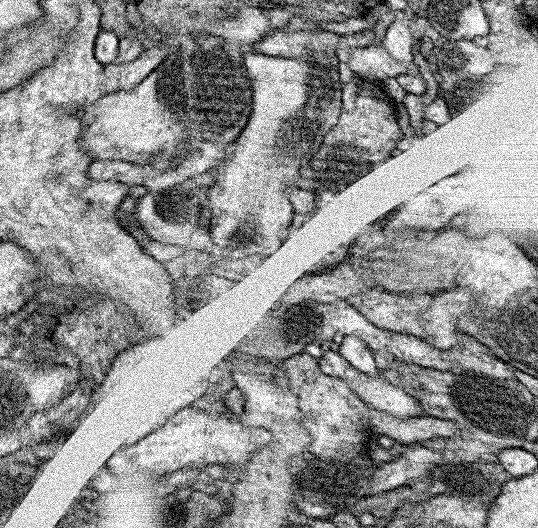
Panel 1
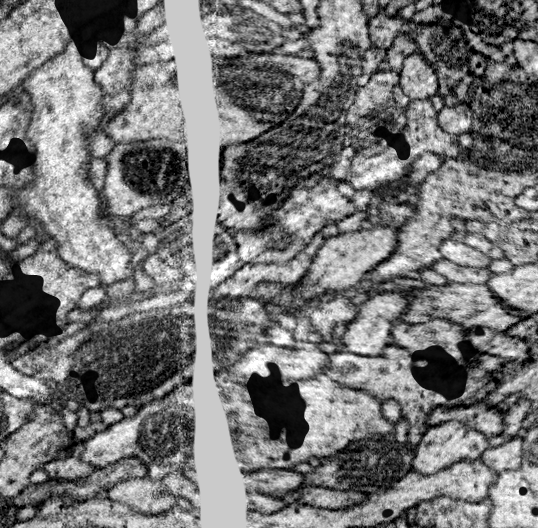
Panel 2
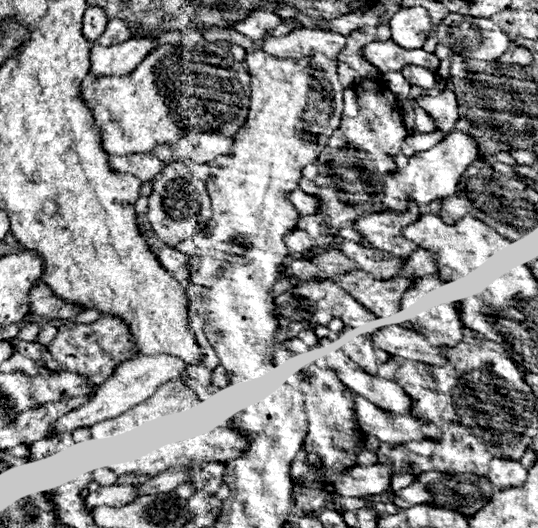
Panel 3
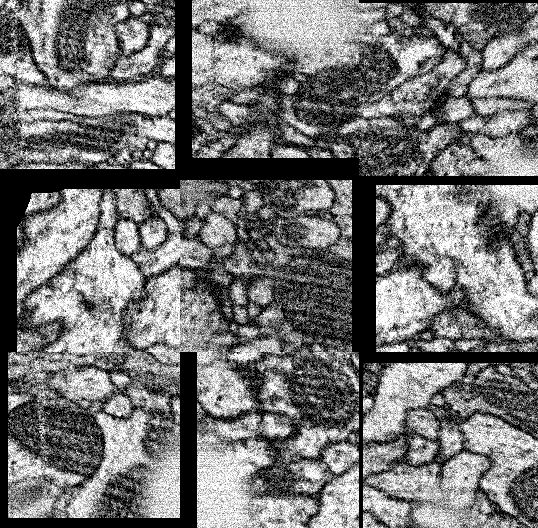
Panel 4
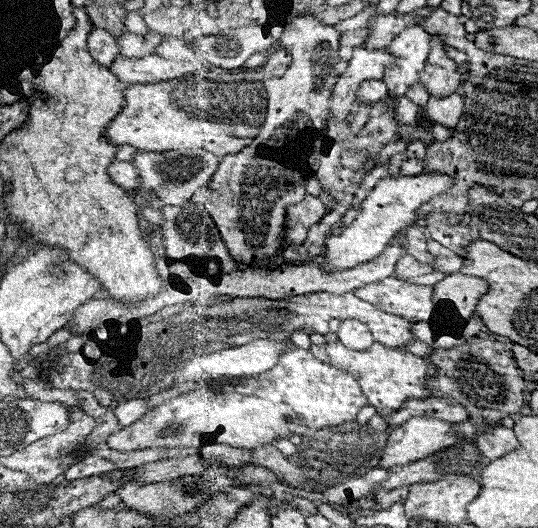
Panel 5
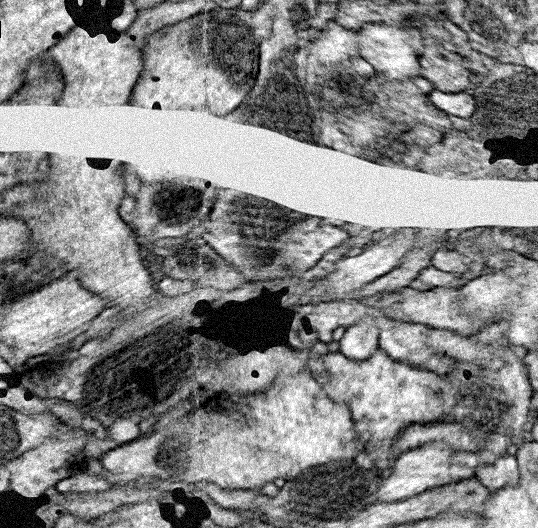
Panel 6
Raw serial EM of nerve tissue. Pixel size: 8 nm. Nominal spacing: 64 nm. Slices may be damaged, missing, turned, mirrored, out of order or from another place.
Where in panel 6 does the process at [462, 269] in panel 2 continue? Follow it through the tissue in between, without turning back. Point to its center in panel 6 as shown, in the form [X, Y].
[431, 276]

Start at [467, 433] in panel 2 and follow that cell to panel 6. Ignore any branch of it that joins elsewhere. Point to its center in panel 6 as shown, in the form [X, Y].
[420, 471]

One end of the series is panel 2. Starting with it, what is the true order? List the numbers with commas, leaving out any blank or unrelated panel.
2, 6, 5, 4, 1, 3

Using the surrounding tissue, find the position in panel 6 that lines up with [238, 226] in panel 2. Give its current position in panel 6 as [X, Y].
[235, 253]

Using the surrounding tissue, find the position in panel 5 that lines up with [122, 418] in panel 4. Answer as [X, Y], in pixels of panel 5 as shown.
[286, 71]

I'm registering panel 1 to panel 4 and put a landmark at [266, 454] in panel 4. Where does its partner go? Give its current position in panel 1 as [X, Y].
[444, 454]

